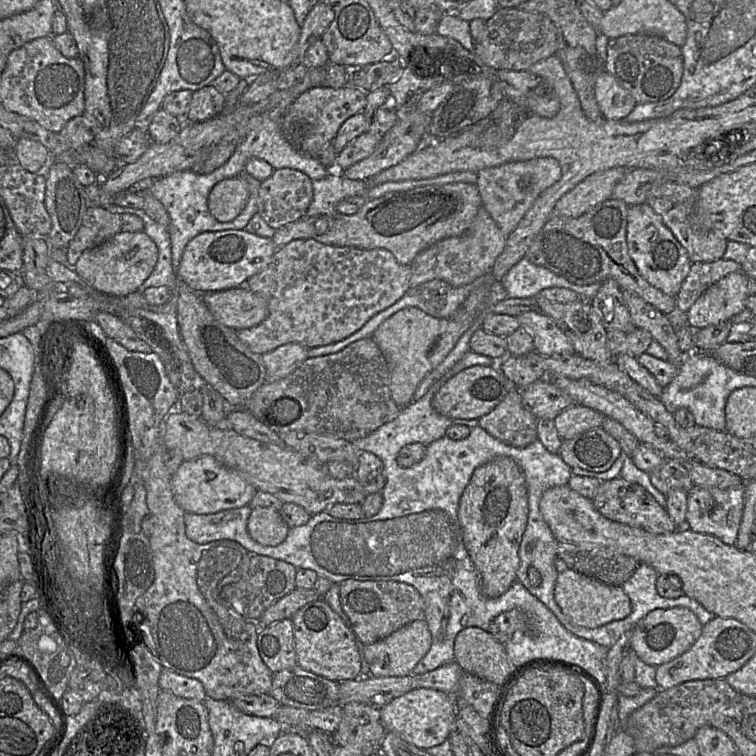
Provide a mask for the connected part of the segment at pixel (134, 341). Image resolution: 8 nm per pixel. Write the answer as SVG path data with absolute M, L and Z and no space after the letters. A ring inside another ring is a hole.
M100 311L95 315L94 320L101 326L108 337L120 343L127 350L140 353L152 352L150 346L118 316Z

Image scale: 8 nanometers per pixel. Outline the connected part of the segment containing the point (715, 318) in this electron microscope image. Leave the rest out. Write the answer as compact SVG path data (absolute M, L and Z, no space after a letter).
M736 271L711 285L688 310L689 327L698 330L722 321L730 321L734 315L746 309L748 280L743 272Z

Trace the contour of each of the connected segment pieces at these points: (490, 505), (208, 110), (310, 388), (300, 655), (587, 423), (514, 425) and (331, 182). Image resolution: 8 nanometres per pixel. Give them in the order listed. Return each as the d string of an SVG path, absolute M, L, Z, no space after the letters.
M499 457L477 467L458 506L464 546L478 572L481 593L487 598L504 594L517 580L519 546L528 518L525 477L517 463Z
M208 85L193 92L184 118L189 123L213 119L225 109L225 95Z
M372 336L353 342L347 347L345 347L343 350L334 354L329 354L329 355L320 356L320 357L309 357L299 367L297 367L292 373L290 373L286 377L280 380L277 380L275 382L272 382L272 383L265 382L251 396L251 398L247 402L247 405L244 408L238 408L238 409L246 410L247 412L249 412L251 415L253 415L256 419L258 419L265 425L269 425L269 415L272 415L275 418L275 401L281 398L290 398L296 401L300 407L299 415L294 420L292 420L291 423L283 427L284 432L303 431L303 432L309 432L309 433L316 433L316 434L341 438L351 443L357 439L368 436L369 434L373 433L382 425L394 420L401 412L401 409L395 404L395 402L392 400L391 395L390 395L389 367L388 367L387 360L385 356L383 355L382 351L380 350L380 348L378 347L378 345L373 340Z
M324 599L306 604L291 620L297 665L337 683L359 678L361 659L356 636Z
M572 405L554 419L554 424L559 437L567 440L579 433L601 427L604 419L603 414L592 408Z
M511 381L509 382L511 383L511 389L491 412L478 419L478 426L509 446L524 448L538 439L537 418L524 406L520 389Z
M329 169L328 175L312 182L313 199L305 213L306 216L333 214L337 204L343 199L356 195L366 195L367 181L351 180L341 172Z

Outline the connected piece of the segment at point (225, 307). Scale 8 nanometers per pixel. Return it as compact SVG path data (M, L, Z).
M245 287L209 292L201 298L219 322L234 330L255 327L268 313L266 300Z

